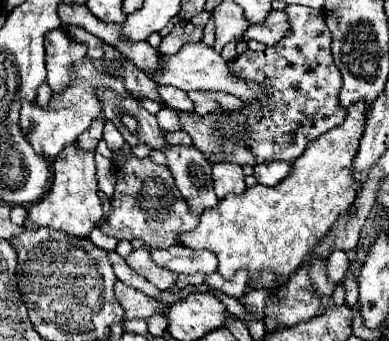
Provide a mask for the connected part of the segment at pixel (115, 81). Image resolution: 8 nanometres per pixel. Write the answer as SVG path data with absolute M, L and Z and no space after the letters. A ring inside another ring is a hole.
M83 59L83 61L76 62L75 71L77 74L75 83L71 83L65 93L53 95L47 109L41 109L37 103L31 105L31 101L23 99L21 129L27 133L29 143L35 147L37 153L43 153L43 155L49 155L49 157L57 157L67 145L75 143L77 135L81 135L83 131L87 131L87 127L91 127L91 121L105 119L103 103L99 103L99 91L113 91L121 99L127 99L127 97L139 99L137 95L131 95L131 91L127 91L123 87L123 79L111 75L107 69L99 69L91 59ZM31 123L35 125L33 131L29 131Z

